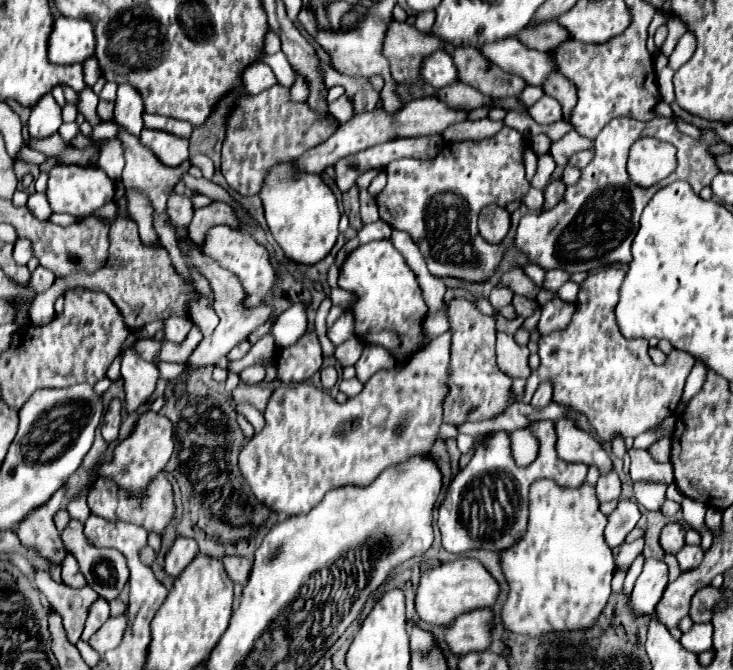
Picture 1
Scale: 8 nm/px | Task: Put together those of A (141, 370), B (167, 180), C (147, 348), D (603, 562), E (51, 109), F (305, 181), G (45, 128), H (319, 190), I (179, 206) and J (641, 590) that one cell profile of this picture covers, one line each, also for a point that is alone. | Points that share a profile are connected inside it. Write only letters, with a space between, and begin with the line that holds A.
A
B
C
D
E G
F H
I
J

